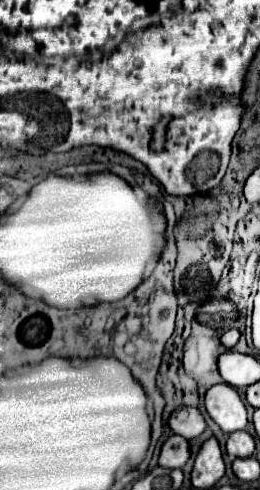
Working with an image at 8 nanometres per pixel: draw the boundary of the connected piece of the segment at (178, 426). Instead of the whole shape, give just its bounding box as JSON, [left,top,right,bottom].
[167,407,205,439]

